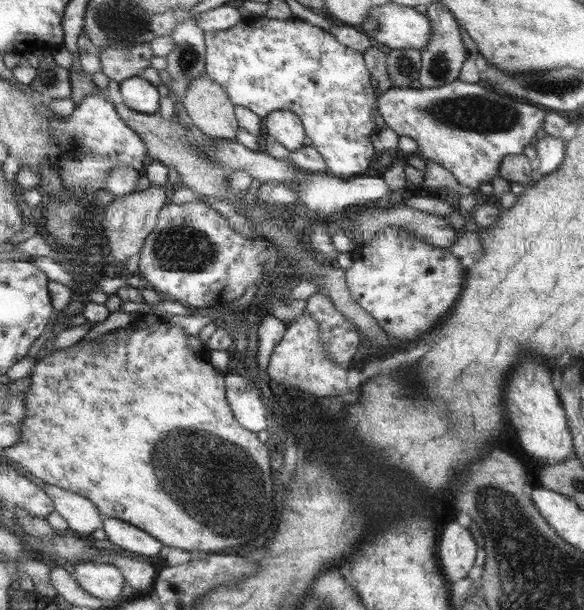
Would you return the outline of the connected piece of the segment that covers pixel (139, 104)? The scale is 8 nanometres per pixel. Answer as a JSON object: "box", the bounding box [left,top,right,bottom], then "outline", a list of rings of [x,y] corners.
{"box":[119,77,160,114],"outline":[[[132,77],[119,82],[124,104],[142,114],[158,113],[160,94],[152,82],[142,77]]]}

